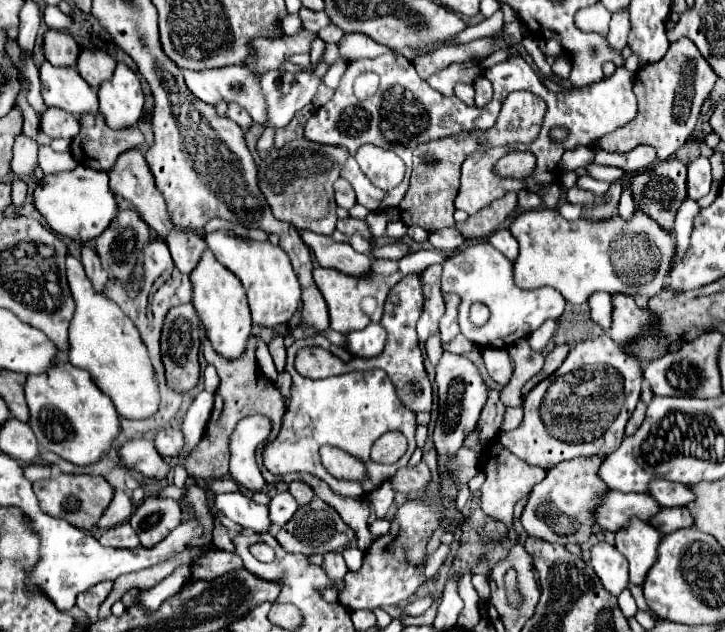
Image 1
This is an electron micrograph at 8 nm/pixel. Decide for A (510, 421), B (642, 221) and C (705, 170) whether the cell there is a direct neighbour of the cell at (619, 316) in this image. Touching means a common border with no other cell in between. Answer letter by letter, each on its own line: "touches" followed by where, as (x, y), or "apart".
A: apart
B: touches (624, 293)
C: apart

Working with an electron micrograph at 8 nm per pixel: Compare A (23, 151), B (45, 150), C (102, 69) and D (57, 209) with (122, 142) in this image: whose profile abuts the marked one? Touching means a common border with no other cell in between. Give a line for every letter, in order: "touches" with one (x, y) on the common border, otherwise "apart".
A: apart
B: touches (73, 157)
C: apart
D: touches (92, 168)

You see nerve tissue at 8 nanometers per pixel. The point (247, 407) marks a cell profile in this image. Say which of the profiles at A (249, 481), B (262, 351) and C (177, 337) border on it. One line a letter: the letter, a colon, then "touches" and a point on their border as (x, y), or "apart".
A: touches (232, 432)
B: touches (259, 366)
C: touches (200, 342)

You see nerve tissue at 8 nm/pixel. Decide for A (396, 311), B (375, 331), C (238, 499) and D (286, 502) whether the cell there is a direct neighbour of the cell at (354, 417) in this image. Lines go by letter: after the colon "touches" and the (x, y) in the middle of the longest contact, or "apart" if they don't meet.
A: touches (394, 387)
B: touches (347, 351)
C: apart
D: apart

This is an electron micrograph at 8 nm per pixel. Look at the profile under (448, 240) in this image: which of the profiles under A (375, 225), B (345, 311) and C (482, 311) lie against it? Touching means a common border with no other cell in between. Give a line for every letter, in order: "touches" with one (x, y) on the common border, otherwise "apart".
A: apart
B: touches (438, 249)
C: apart

